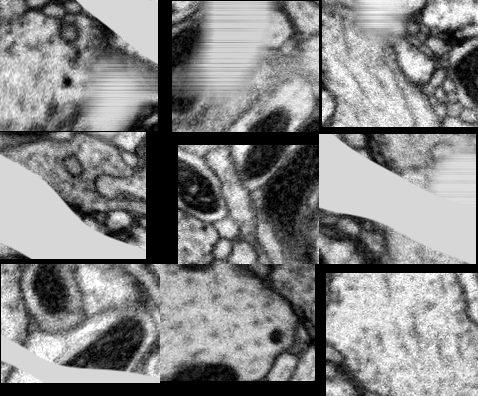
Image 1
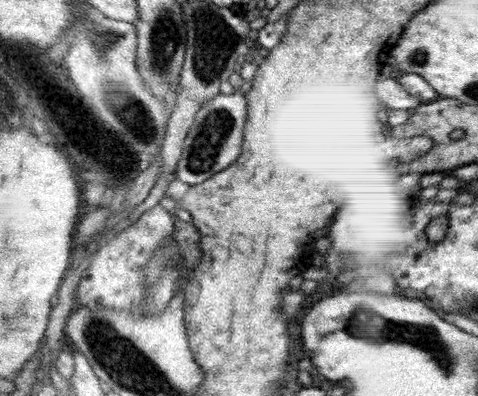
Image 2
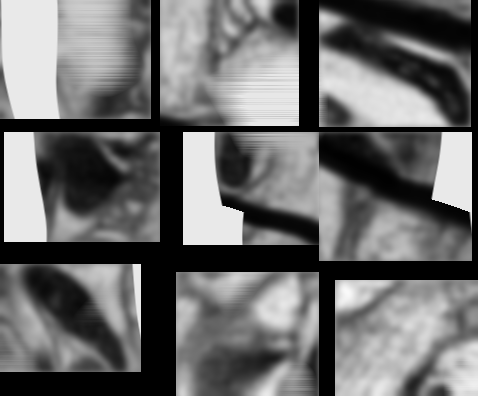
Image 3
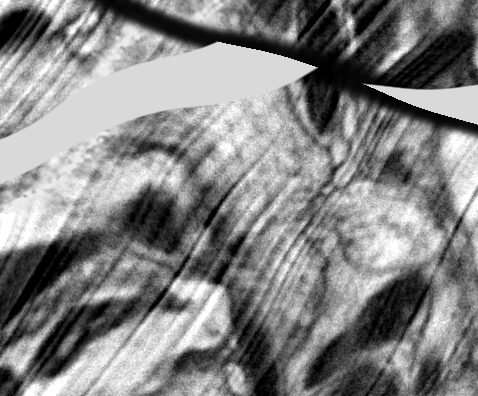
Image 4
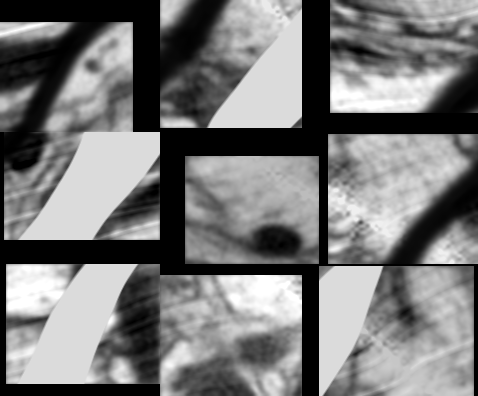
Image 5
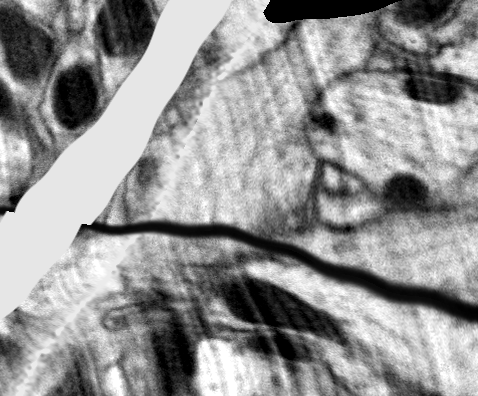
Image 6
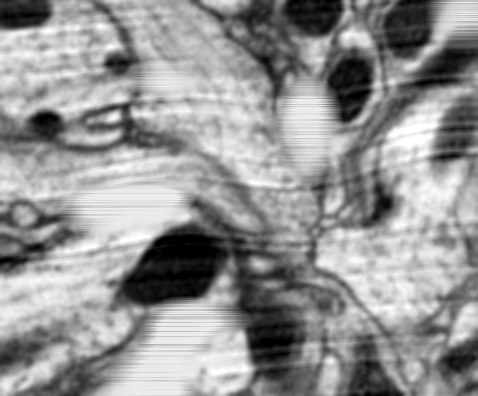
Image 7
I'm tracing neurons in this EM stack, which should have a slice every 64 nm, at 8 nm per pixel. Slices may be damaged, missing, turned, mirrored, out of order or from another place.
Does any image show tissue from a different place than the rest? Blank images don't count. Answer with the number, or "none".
none

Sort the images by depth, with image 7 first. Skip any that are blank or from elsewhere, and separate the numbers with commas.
7, 6, 5, 4, 3, 2, 1

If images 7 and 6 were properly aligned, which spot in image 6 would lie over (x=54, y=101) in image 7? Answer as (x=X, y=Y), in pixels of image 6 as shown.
(x=394, y=163)

